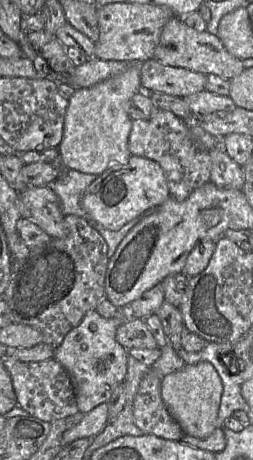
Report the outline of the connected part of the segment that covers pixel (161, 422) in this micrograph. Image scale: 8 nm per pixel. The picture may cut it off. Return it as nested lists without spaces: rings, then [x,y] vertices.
[[[151,367],[143,376],[134,399],[134,423],[144,435],[180,441],[184,432],[171,416],[162,396],[161,385],[164,376]]]

